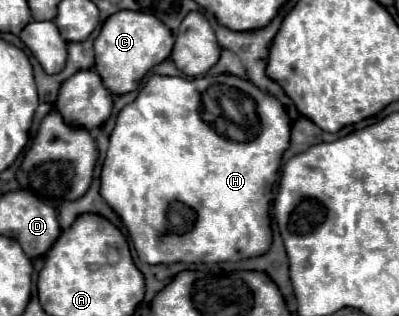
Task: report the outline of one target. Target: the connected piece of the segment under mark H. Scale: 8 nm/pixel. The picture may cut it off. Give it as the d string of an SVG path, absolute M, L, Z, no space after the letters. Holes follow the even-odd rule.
M152 75L138 97L126 105L116 119L116 127L110 135L110 147L102 167L102 187L100 195L106 203L120 215L124 227L128 229L130 241L140 261L150 265L158 263L222 263L222 261L242 261L250 257L264 255L272 245L270 227L270 201L272 187L278 181L282 153L290 147L290 117L286 115L282 103L270 93L258 89L248 79L234 75L218 77L166 77ZM214 83L224 83L230 87L240 87L256 101L256 113L260 119L260 133L252 141L232 141L218 135L204 119L200 111L202 91ZM174 201L190 205L196 209L196 225L184 235L166 233L166 207Z

